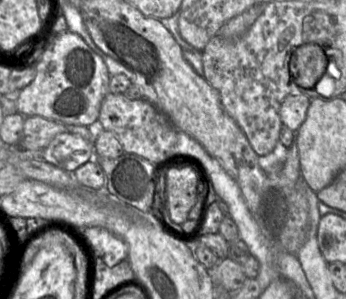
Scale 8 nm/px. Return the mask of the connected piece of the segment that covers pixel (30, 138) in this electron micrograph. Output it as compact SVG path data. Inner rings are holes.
M41 116L25 117L23 133L18 145L28 151L44 150L57 134L66 131L66 126Z

